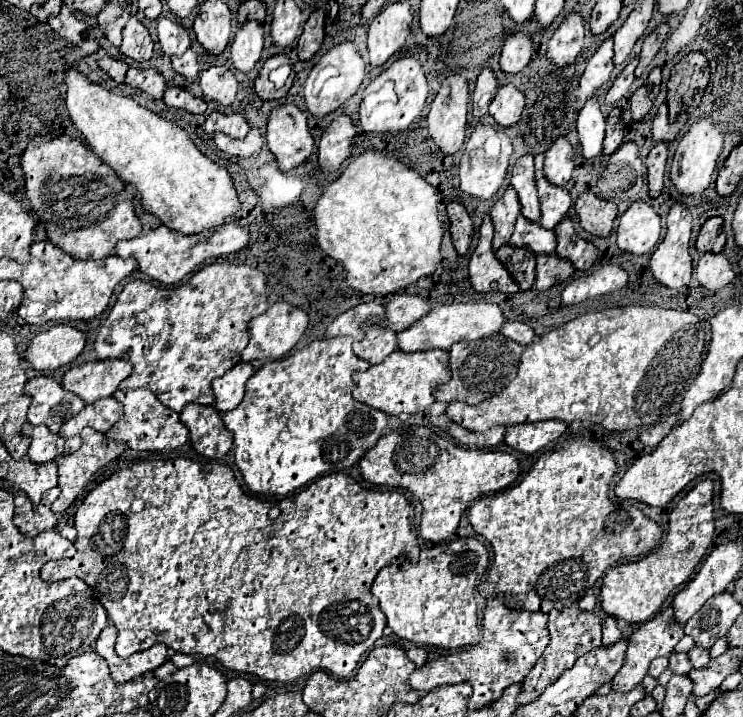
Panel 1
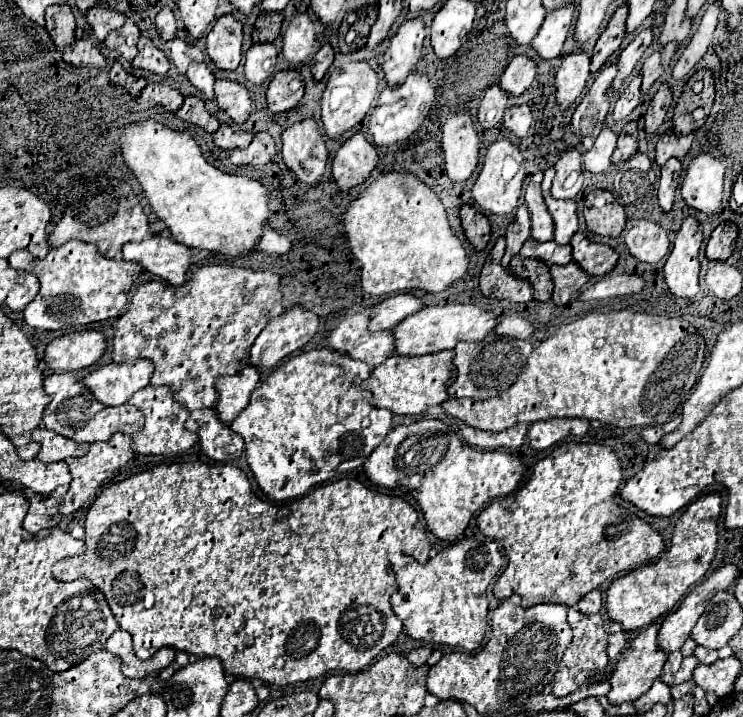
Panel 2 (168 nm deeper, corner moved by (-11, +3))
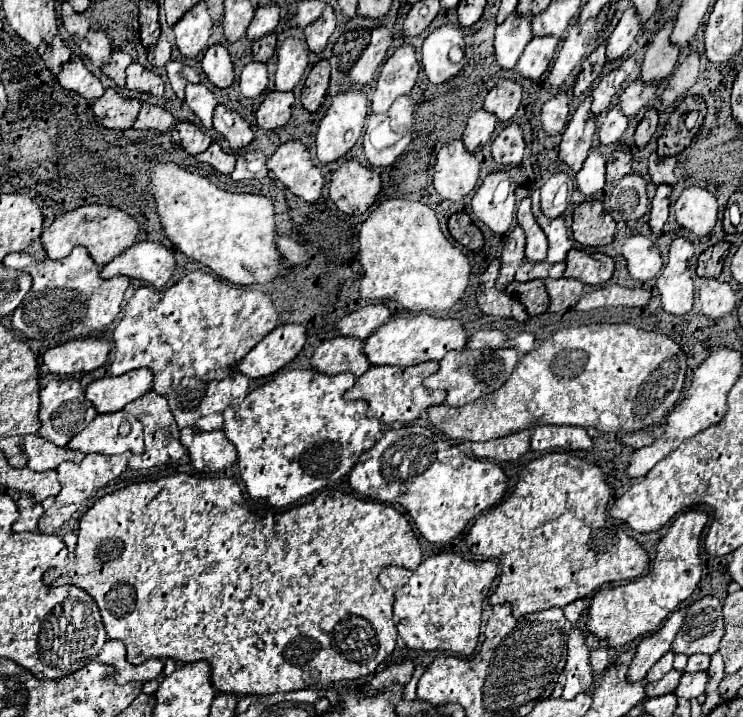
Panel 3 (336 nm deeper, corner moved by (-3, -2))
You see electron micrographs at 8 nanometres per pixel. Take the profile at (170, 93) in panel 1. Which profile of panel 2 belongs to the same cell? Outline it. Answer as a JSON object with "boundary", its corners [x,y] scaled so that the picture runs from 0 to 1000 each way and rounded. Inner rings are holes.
{"boundary":[[[250,135],[248,138],[248,146],[242,155],[237,155],[237,163],[242,163],[245,169],[253,169],[253,172],[261,172],[266,177],[272,177],[275,183],[280,185],[288,185],[296,172],[291,163],[285,163],[277,149],[275,149],[275,141],[269,141],[266,135]]]}

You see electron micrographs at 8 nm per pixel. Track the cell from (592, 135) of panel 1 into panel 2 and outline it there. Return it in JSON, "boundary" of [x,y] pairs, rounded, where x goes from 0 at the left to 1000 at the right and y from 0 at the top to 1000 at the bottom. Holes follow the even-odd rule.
{"boundary":[[[813,177],[810,185],[805,188],[805,194],[802,194],[797,211],[786,213],[786,219],[783,219],[786,236],[794,238],[794,241],[799,241],[799,244],[802,241],[813,241],[821,233],[821,219],[826,213],[829,194],[832,191],[818,177]]]}

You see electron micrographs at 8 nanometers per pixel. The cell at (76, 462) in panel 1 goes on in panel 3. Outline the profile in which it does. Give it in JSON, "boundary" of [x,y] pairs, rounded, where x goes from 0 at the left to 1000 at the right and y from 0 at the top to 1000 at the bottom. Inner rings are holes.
{"boundary":[[[167,630],[167,633],[159,633],[159,636],[143,636],[143,633],[116,633],[113,642],[108,647],[102,644],[83,644],[75,658],[78,658],[78,672],[83,675],[83,683],[81,689],[75,692],[75,700],[67,711],[62,711],[62,717],[54,722],[54,739],[70,734],[70,736],[78,736],[83,734],[89,725],[94,725],[94,720],[121,695],[129,692],[129,686],[143,678],[148,669],[153,669],[162,658],[167,658],[172,653],[172,639],[175,639],[178,630]]]}

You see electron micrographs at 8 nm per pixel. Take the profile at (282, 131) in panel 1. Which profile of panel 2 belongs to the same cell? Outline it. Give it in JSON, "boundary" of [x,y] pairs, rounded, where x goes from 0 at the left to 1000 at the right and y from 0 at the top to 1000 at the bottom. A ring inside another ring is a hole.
{"boundary":[[[409,166],[380,185],[380,222],[406,255],[431,255],[441,227],[441,208],[425,169]]]}

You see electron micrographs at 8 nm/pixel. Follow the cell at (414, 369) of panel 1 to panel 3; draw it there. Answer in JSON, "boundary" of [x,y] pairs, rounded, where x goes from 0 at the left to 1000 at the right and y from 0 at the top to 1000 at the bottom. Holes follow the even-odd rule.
{"boundary":[[[568,505],[557,510],[501,510],[495,519],[490,519],[485,527],[479,527],[479,536],[474,544],[468,544],[463,552],[468,558],[493,558],[495,561],[495,580],[509,583],[520,591],[541,589],[549,591],[560,586],[573,569],[598,561],[600,547],[598,544],[576,544],[568,533],[573,524],[584,522],[590,516],[590,505]]]}

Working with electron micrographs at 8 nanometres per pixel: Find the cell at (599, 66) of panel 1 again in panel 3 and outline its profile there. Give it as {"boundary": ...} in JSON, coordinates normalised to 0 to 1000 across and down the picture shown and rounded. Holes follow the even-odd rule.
{"boundary":[[[786,137],[773,156],[770,167],[762,173],[754,198],[754,223],[773,240],[778,240],[797,206],[797,190],[802,184],[805,165],[797,162],[797,137]]]}

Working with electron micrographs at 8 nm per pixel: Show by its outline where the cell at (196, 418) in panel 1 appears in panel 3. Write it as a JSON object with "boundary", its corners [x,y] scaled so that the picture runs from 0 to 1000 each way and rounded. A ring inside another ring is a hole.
{"boundary":[[[299,600],[261,603],[253,630],[256,644],[266,658],[293,658],[318,644],[318,625]]]}

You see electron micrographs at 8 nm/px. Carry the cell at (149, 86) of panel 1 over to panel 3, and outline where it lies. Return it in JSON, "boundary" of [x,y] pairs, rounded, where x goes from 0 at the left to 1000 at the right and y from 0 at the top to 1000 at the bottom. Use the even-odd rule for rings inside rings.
{"boundary":[[[191,142],[180,179],[207,179],[207,181],[223,184],[231,173],[234,173],[234,162],[226,153],[221,153],[218,148]]]}

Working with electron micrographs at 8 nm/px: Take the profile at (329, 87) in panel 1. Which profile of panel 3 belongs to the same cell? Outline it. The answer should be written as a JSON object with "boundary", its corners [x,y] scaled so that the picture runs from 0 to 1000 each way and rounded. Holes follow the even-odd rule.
{"boundary":[[[463,126],[447,134],[447,142],[431,167],[428,184],[425,184],[425,218],[431,226],[450,226],[458,218],[463,218],[482,195],[482,190],[490,184],[493,167],[495,167],[495,137],[493,131],[482,126]]]}

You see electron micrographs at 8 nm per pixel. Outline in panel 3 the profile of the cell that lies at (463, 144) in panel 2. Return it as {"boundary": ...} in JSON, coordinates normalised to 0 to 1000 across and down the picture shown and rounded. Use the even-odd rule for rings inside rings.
{"boundary":[[[608,195],[587,215],[584,262],[595,276],[616,282],[635,268],[643,254],[643,240],[641,218],[624,206],[622,195]]]}

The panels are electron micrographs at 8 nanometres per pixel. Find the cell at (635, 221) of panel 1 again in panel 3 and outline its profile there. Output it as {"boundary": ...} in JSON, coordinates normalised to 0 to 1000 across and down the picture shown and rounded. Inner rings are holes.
{"boundary":[[[853,326],[837,343],[837,357],[843,360],[845,379],[853,391],[875,391],[883,388],[891,377],[891,357],[880,335],[867,326]]]}

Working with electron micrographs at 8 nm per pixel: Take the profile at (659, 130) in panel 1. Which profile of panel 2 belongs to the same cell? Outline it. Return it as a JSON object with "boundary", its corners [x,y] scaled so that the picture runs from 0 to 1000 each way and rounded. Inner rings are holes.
{"boundary":[[[907,185],[896,188],[891,199],[883,202],[883,227],[891,233],[902,219],[921,222],[921,216],[929,211],[931,194],[934,188],[915,188],[915,191],[910,191]]]}

